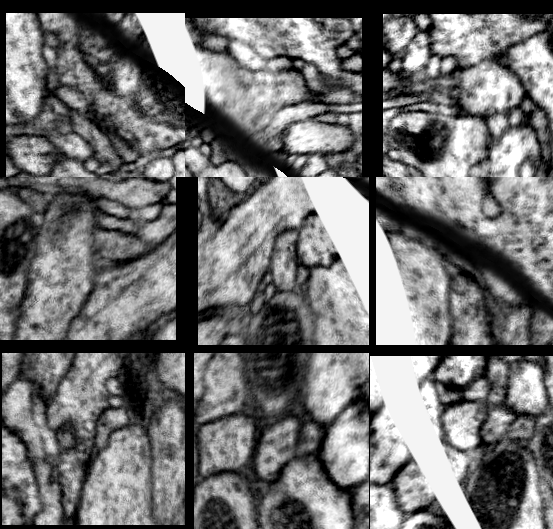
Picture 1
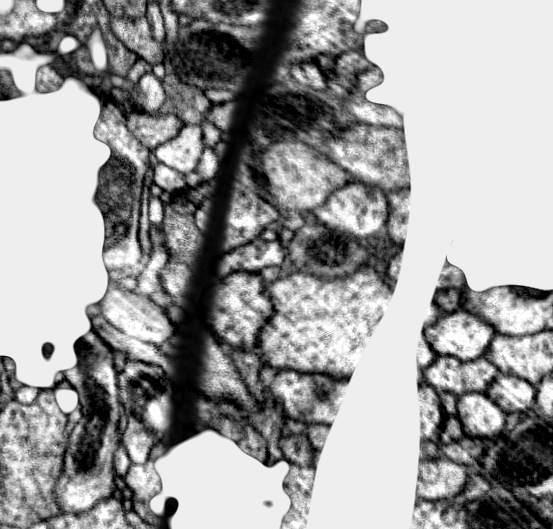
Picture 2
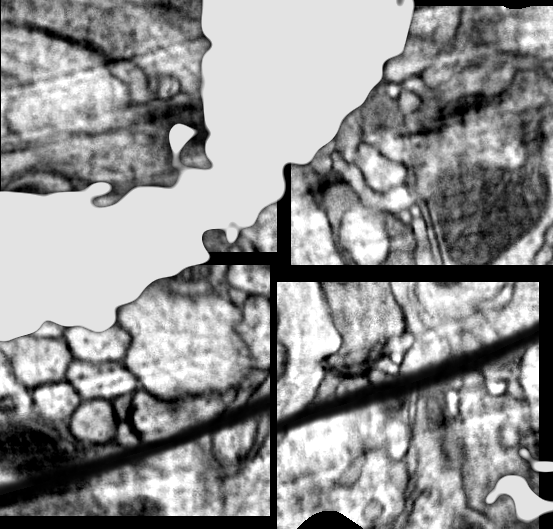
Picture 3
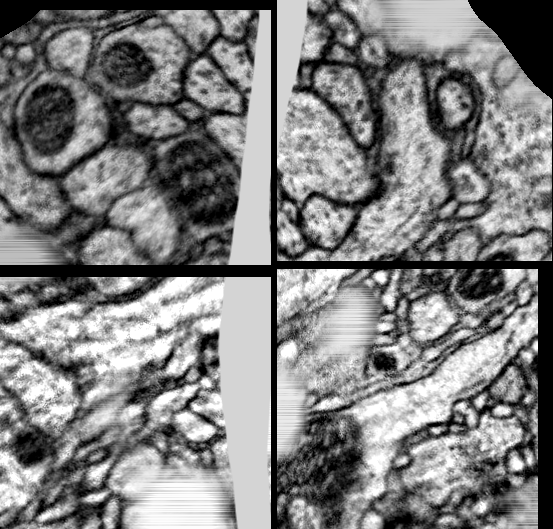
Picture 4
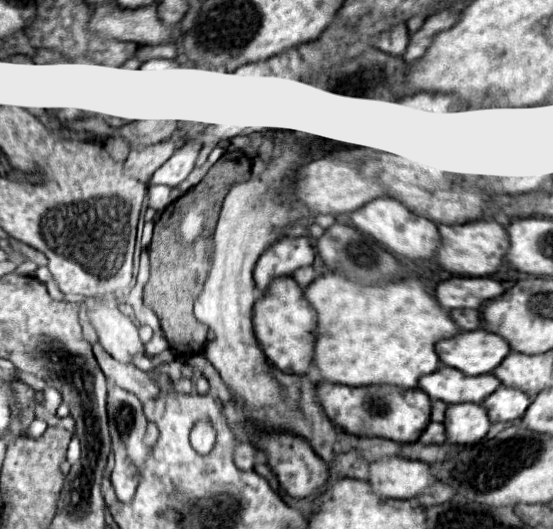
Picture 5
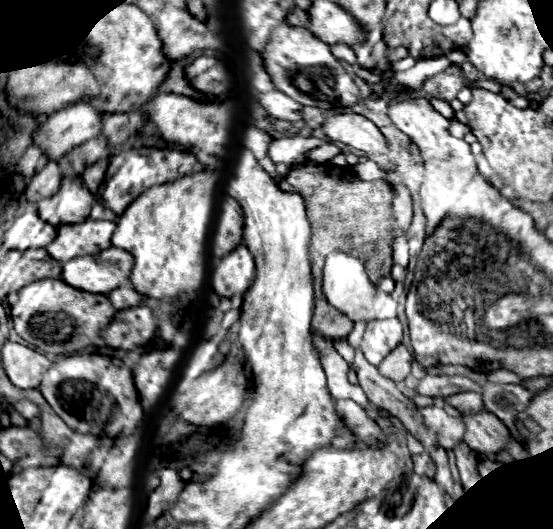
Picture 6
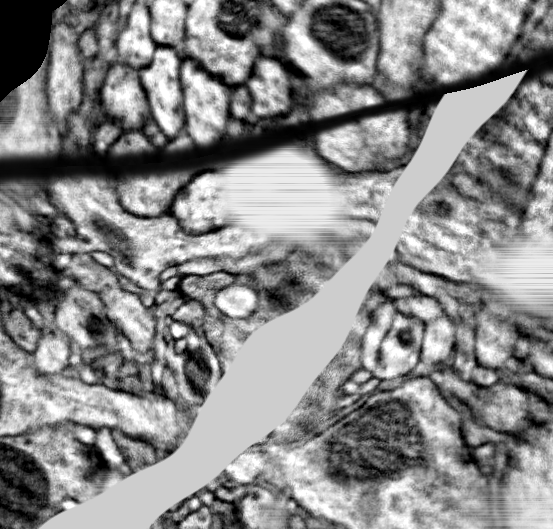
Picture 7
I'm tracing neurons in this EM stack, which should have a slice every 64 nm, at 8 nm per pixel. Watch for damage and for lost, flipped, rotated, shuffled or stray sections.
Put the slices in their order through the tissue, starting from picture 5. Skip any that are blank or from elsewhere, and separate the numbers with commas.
5, 2, 3, 1, 6, 4, 7

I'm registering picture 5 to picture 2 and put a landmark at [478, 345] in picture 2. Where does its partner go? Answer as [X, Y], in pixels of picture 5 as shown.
[490, 361]

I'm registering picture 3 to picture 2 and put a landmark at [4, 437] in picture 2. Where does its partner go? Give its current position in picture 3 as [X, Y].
[516, 428]

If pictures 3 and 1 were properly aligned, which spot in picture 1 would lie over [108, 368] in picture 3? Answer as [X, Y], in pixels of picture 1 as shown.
[374, 434]

